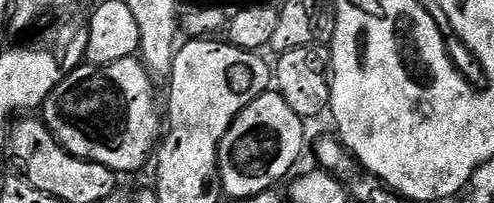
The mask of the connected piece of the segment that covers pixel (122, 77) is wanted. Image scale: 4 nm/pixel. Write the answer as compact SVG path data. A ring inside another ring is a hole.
M134 56L127 57L126 59L118 59L118 63L106 63L105 65L90 65L84 63L81 65L81 69L74 70L69 77L68 74L61 76L60 82L54 87L54 91L44 100L42 106L42 120L44 124L48 126L49 131L55 135L58 144L61 145L67 153L75 157L81 157L84 161L98 163L102 167L112 170L112 172L117 175L132 173L135 169L142 168L147 161L149 164L150 158L153 156L154 150L157 148L158 142L162 137L162 105L161 102L160 105L156 102L156 89L152 86L152 84L154 84L154 78L152 74L149 73L147 67L144 66L143 60L141 60L139 56Z

